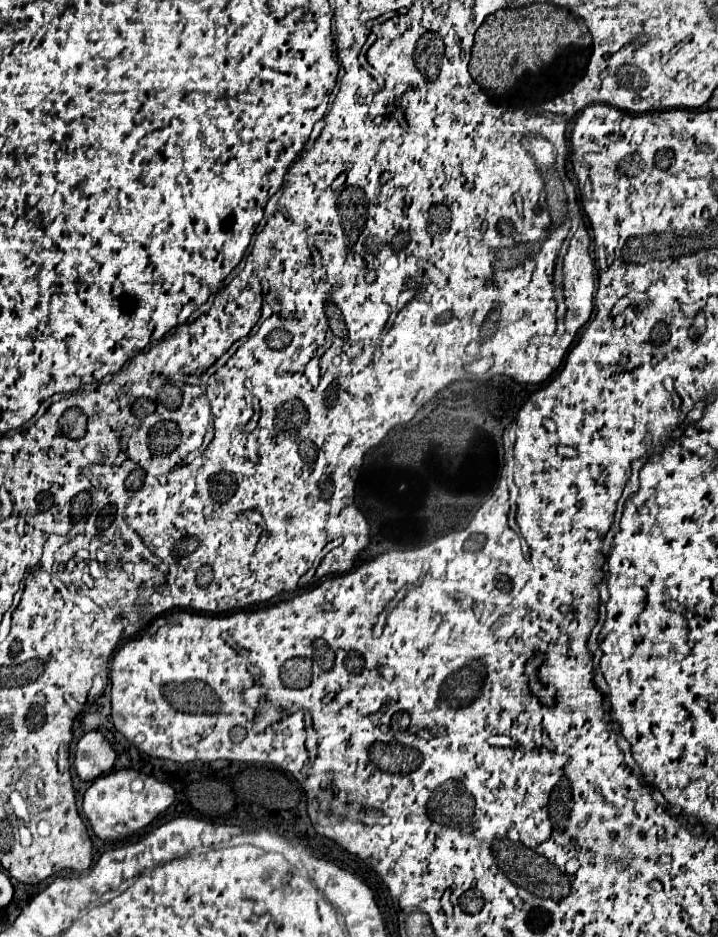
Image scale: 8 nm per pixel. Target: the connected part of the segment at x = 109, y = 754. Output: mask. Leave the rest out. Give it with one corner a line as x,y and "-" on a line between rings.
97,731
85,733
75,749
75,771
83,781
93,781
105,775
115,763
115,751

